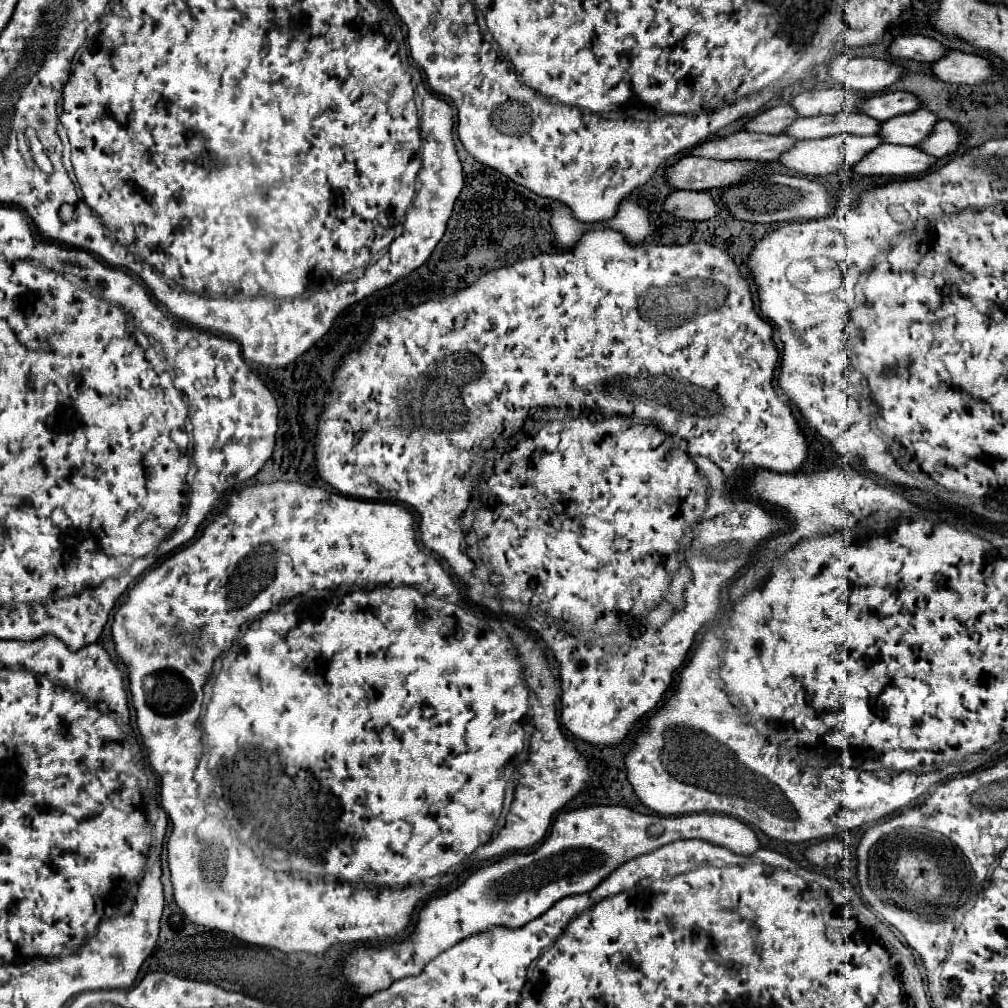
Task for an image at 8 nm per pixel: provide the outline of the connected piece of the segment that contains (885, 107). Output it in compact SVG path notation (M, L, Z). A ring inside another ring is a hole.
M887 92L881 96L863 98L859 104L861 114L867 114L867 116L881 120L881 122L885 122L887 118L901 116L901 114L917 112L919 108L923 108L921 100L909 92Z

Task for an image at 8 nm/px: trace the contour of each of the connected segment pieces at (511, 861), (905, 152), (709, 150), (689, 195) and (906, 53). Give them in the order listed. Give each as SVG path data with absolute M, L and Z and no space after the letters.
M589 806L563 812L557 816L549 838L537 850L527 854L511 854L495 864L483 866L453 892L429 900L419 912L415 932L407 940L381 948L357 948L345 956L343 972L359 994L371 996L373 992L391 986L391 982L399 978L419 974L427 962L463 938L491 926L519 928L547 912L557 900L593 890L601 880L631 858L655 852L665 844L687 838L707 840L741 856L755 854L755 850L761 848L755 832L731 816L689 814L667 818L639 814L625 806Z
M881 144L877 150L869 152L859 164L853 166L855 172L863 176L907 176L923 174L931 170L939 158L929 158L919 146L893 146Z
M741 130L727 138L709 140L703 146L697 146L691 154L703 158L719 158L719 160L759 160L759 162L773 162L779 160L781 154L789 152L797 144L797 138L789 134L761 134Z
M677 190L665 200L665 210L685 220L709 220L717 212L717 198L713 192Z
M911 34L911 36L895 38L889 52L899 58L911 58L917 62L933 62L933 60L923 60L923 58L943 58L947 52L951 52L951 48L931 36Z

